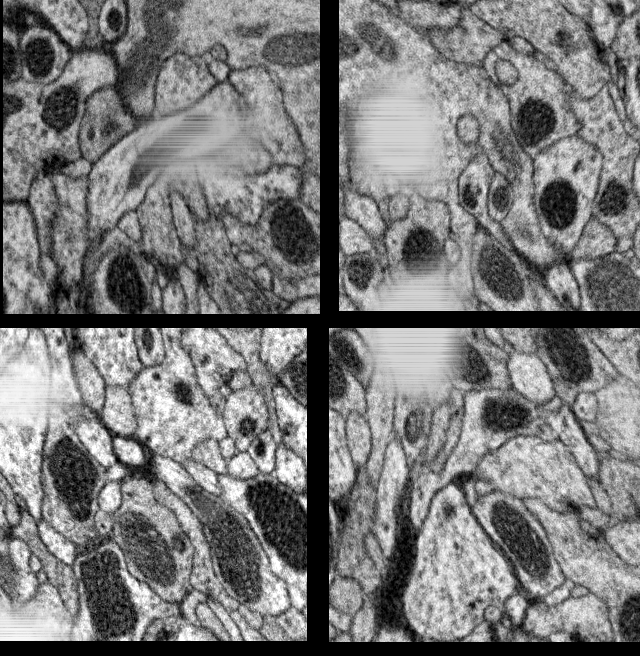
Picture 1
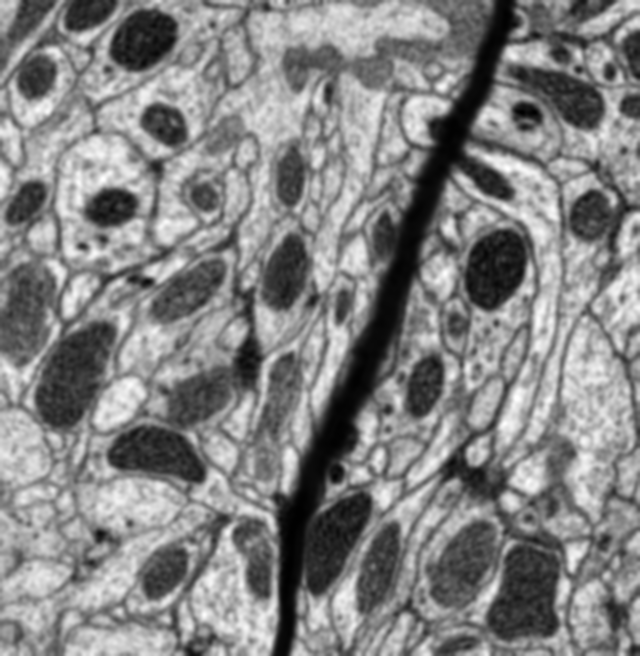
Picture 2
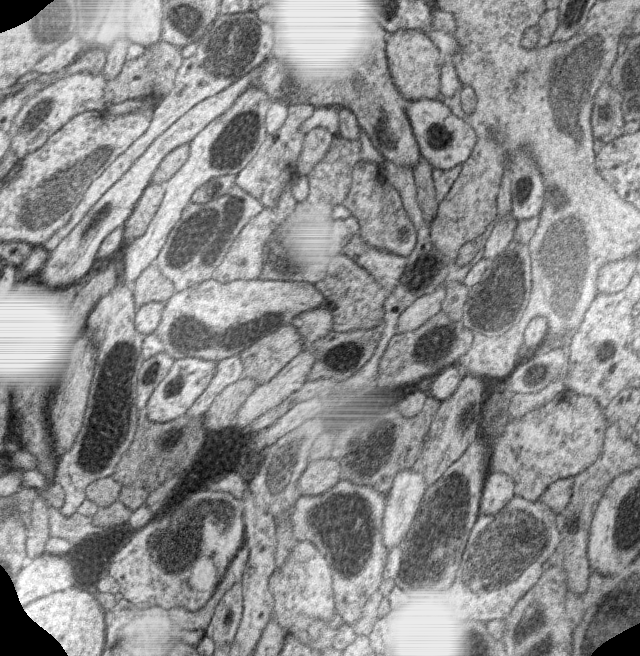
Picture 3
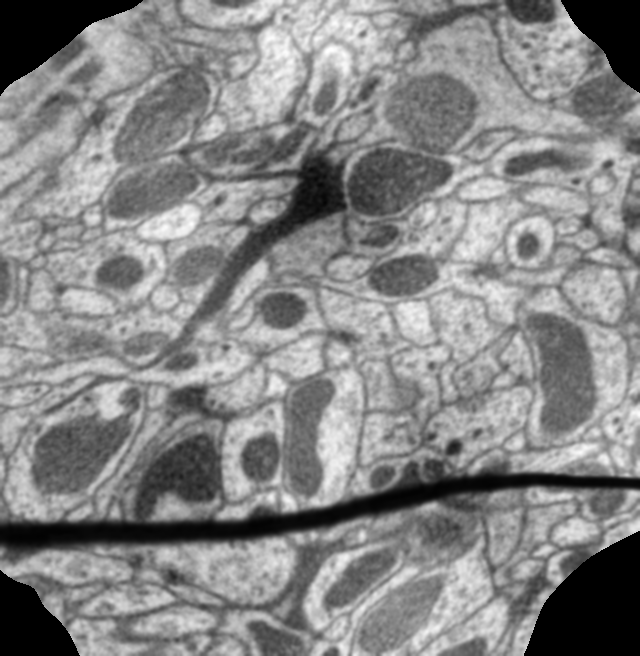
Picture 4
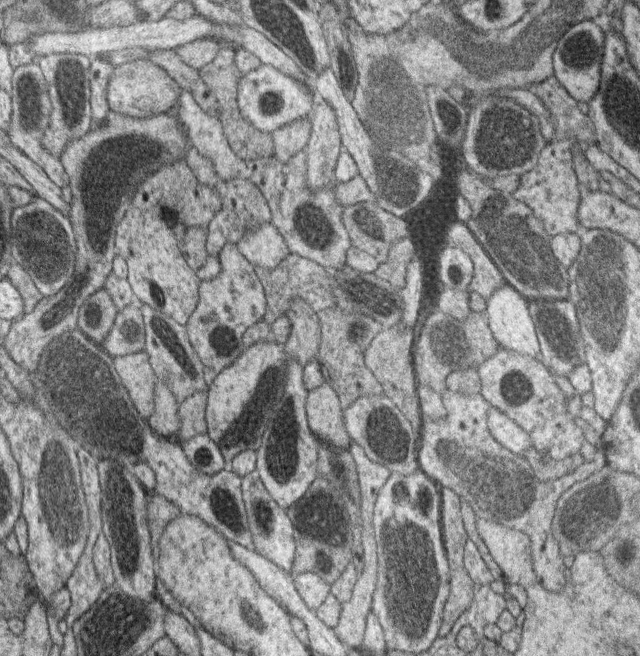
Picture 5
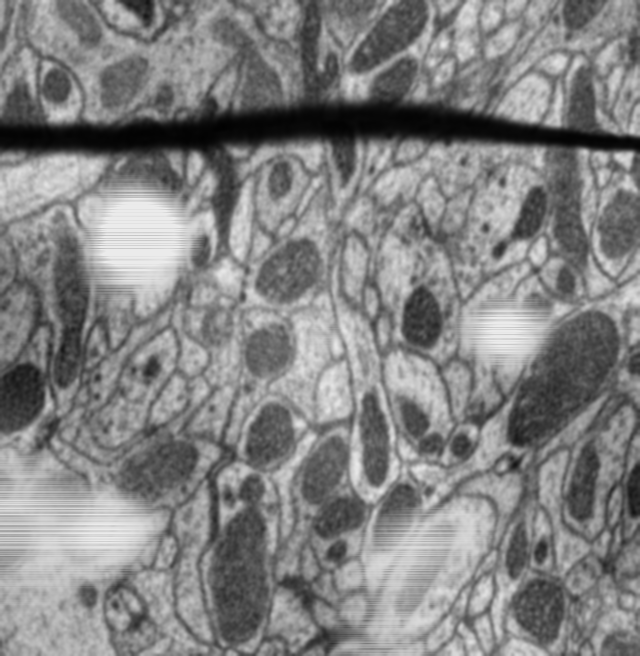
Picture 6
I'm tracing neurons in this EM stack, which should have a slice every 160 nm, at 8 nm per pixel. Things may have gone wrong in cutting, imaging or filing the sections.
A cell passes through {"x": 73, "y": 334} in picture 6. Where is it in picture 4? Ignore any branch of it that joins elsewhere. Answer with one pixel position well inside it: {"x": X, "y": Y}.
{"x": 160, "y": 114}

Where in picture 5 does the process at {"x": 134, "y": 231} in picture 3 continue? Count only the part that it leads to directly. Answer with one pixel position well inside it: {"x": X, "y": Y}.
{"x": 136, "y": 371}

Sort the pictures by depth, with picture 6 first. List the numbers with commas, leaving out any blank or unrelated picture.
6, 5, 4, 3, 2, 1

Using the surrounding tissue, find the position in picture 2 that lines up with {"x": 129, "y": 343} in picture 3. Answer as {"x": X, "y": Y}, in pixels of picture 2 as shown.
{"x": 375, "y": 488}

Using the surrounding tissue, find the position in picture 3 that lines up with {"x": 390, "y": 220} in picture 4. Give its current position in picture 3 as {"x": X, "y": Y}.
{"x": 467, "y": 290}

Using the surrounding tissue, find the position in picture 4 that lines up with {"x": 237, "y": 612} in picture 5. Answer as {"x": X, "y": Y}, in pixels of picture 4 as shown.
{"x": 184, "y": 554}

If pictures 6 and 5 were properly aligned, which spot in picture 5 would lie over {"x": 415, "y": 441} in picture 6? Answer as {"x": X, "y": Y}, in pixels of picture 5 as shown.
{"x": 239, "y": 444}

